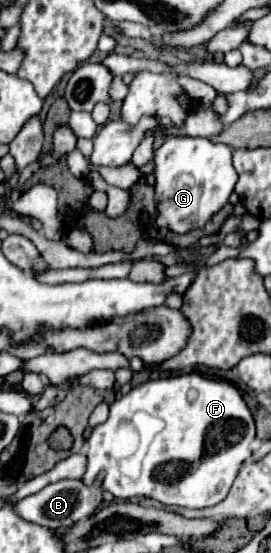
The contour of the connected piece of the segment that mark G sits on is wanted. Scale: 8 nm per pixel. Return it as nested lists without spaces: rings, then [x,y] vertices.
[[[163,133],[163,143],[153,151],[155,175],[155,205],[157,217],[171,233],[189,233],[201,229],[229,201],[237,183],[237,173],[231,163],[233,149],[223,143],[213,143],[205,137],[175,137]]]

